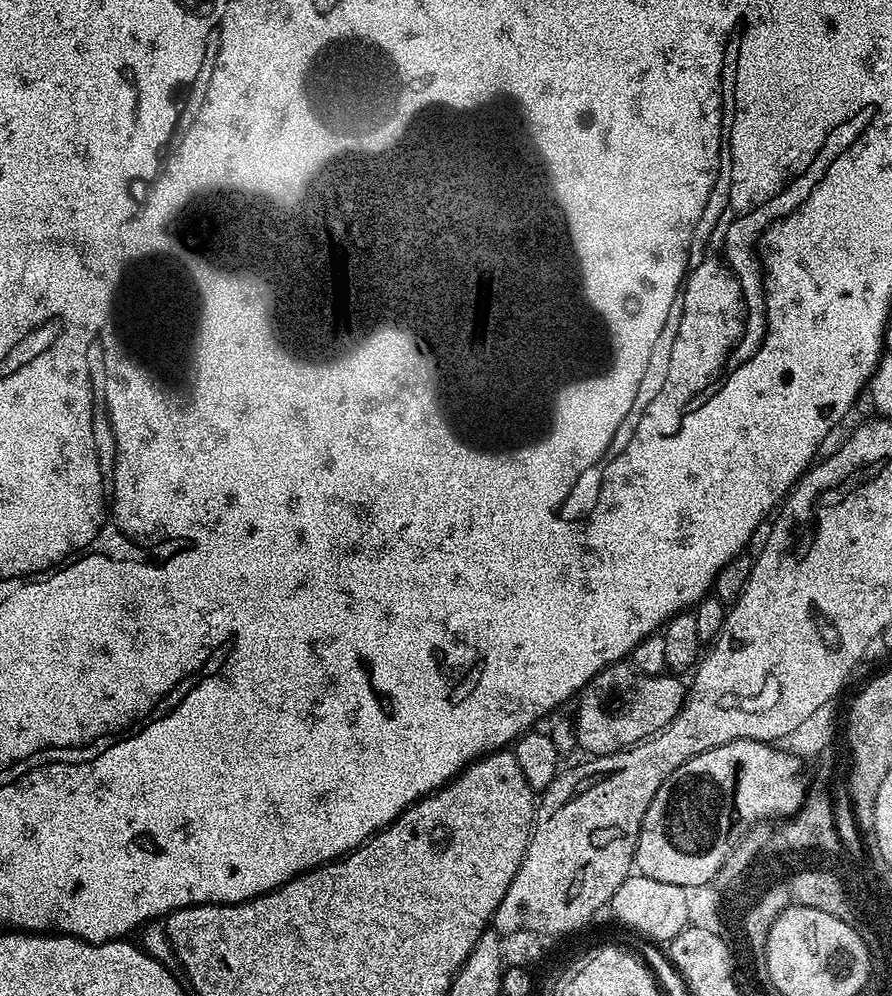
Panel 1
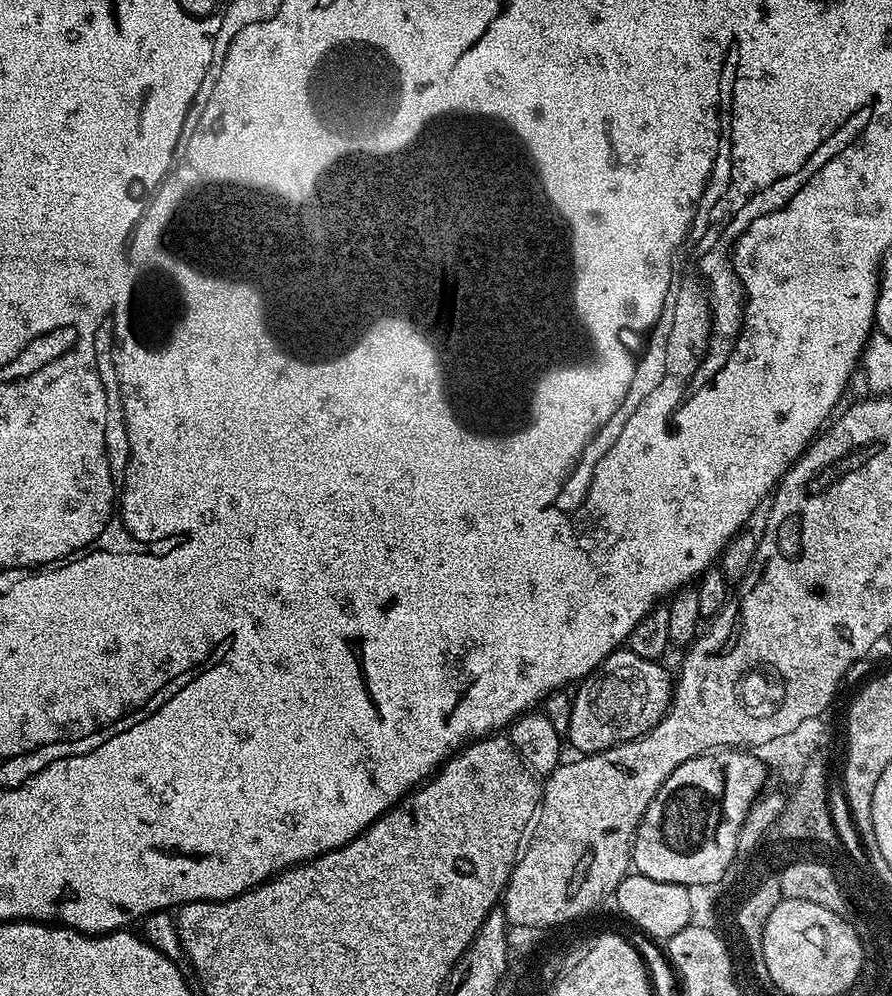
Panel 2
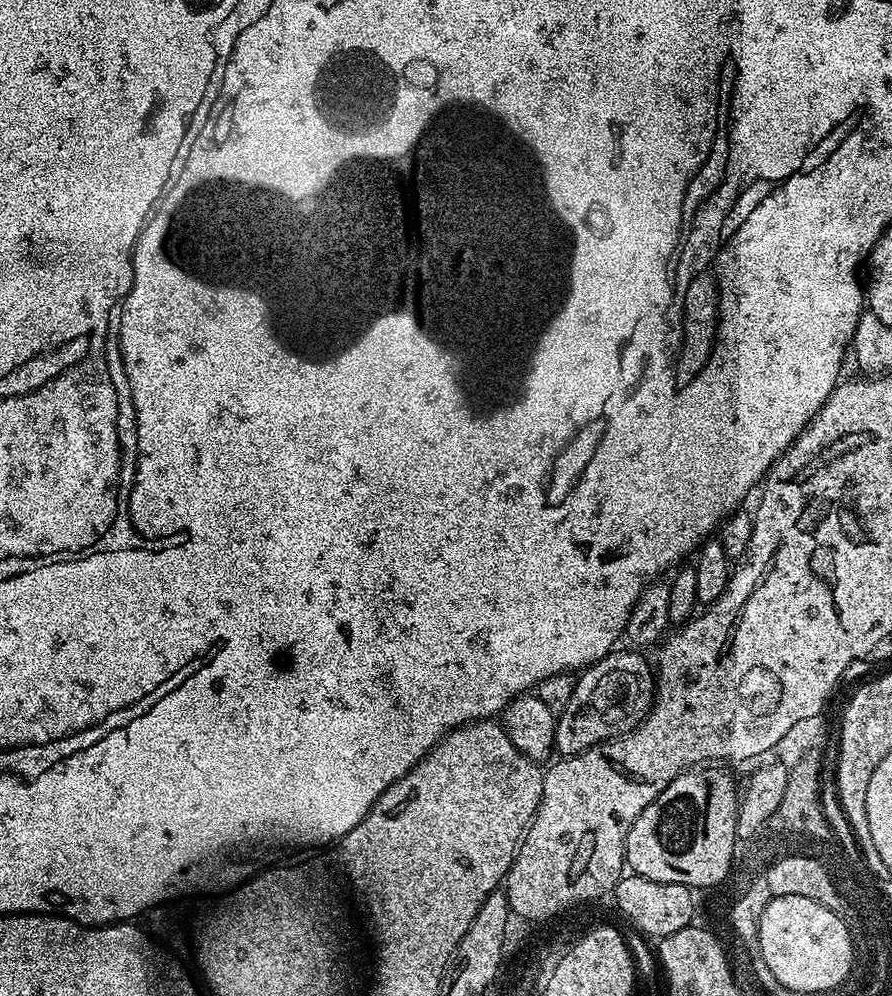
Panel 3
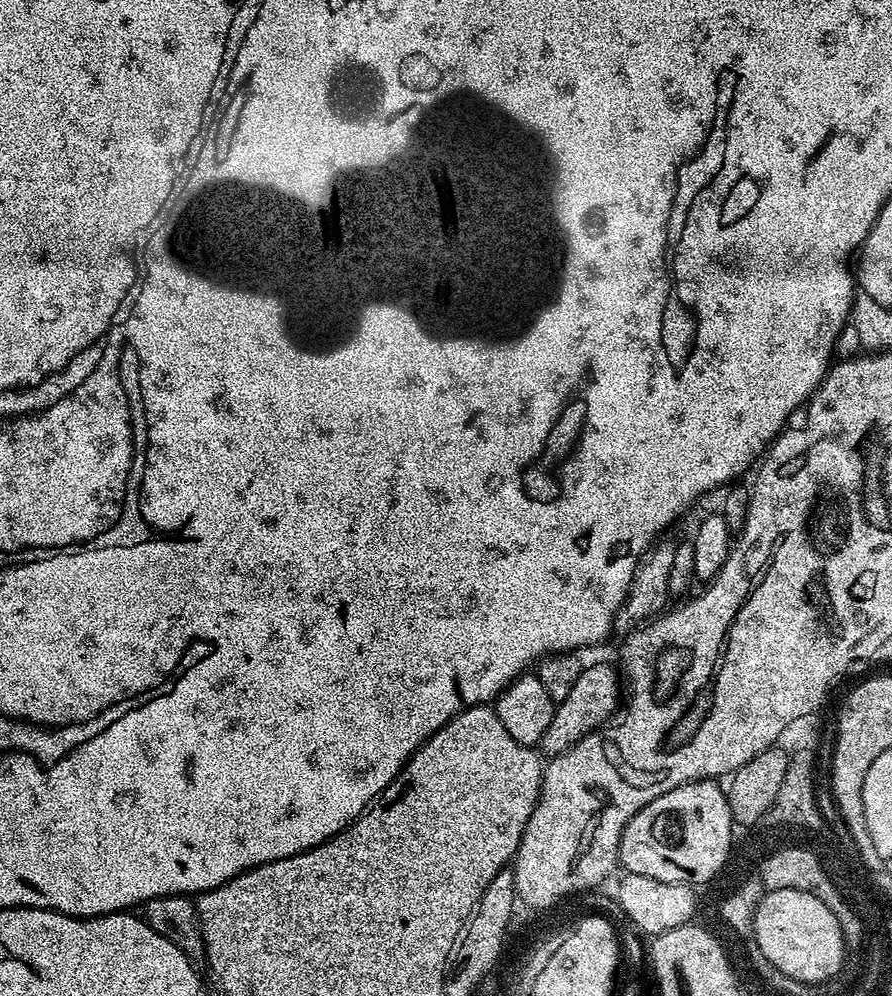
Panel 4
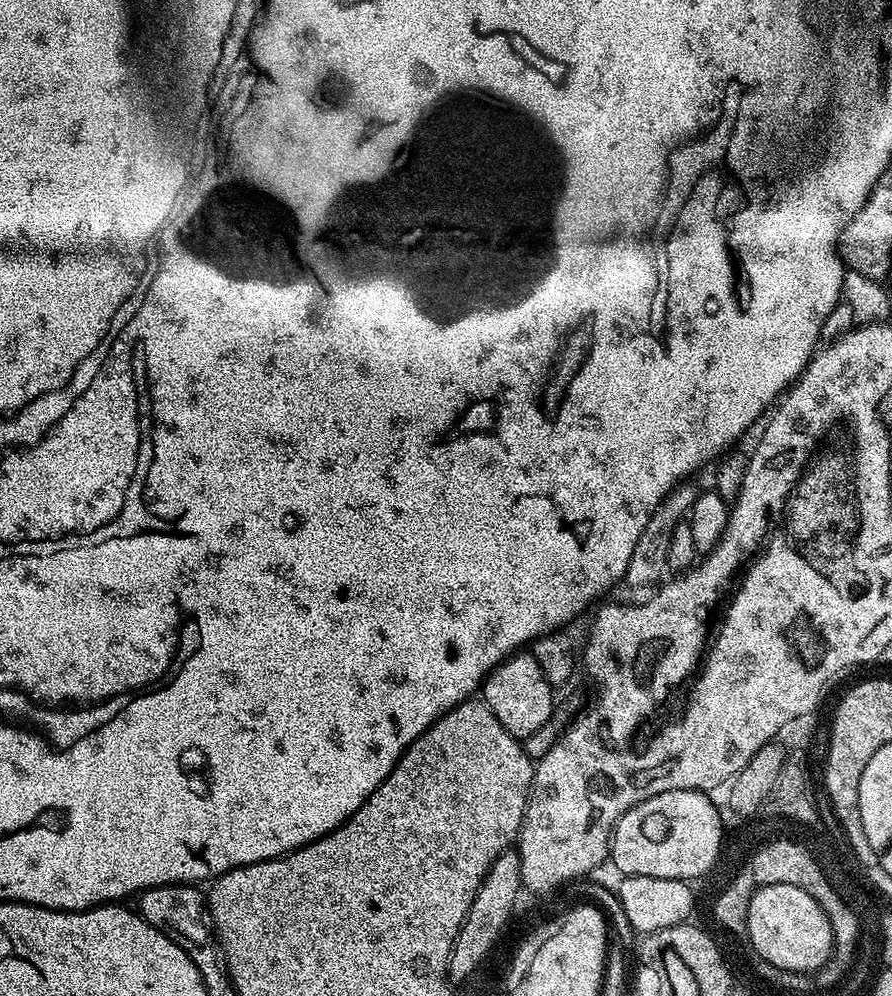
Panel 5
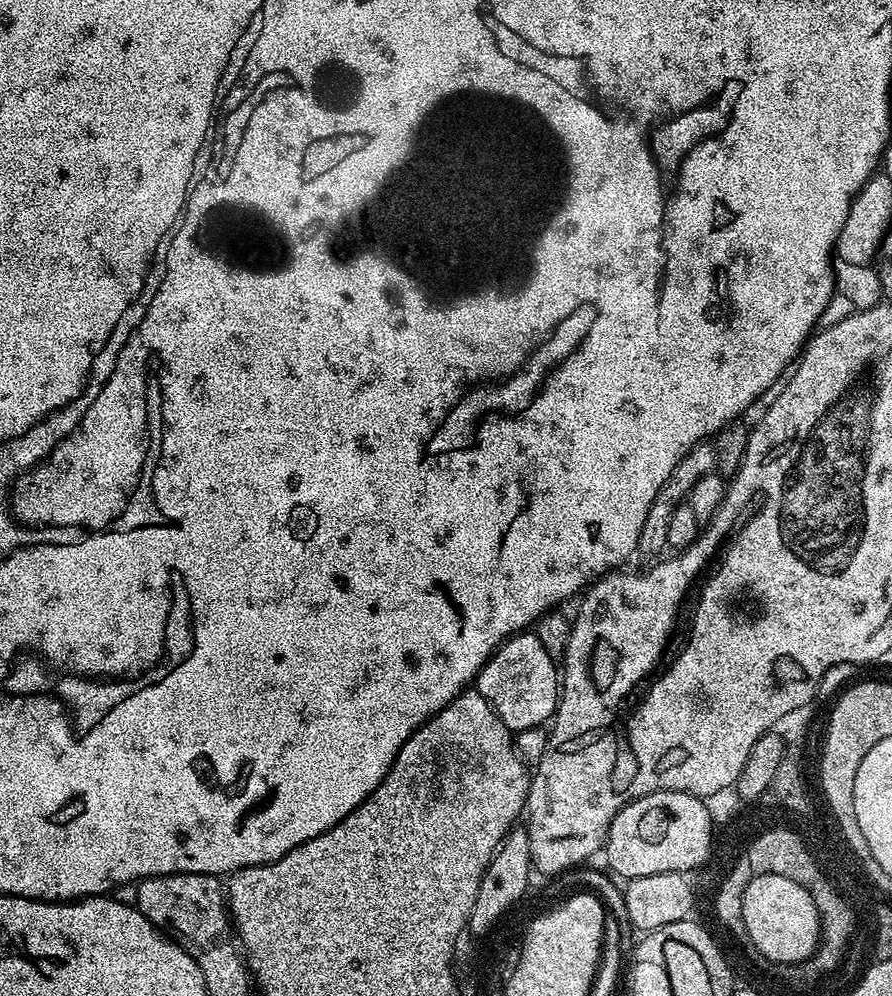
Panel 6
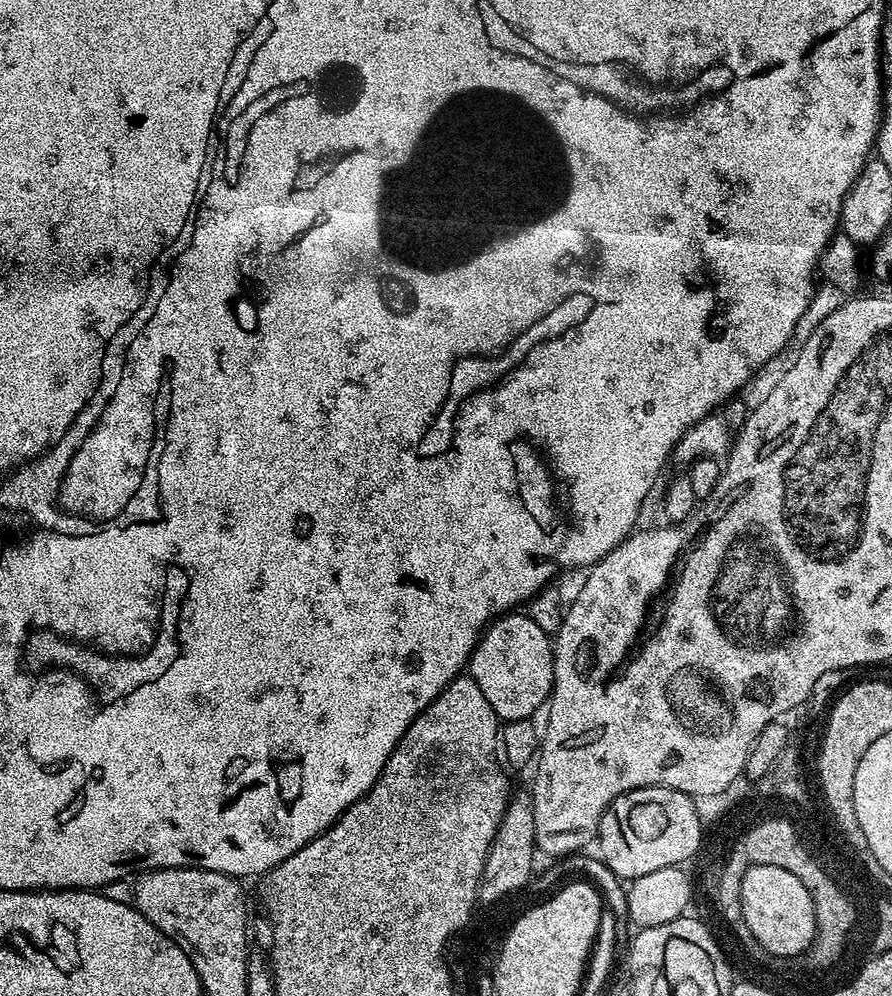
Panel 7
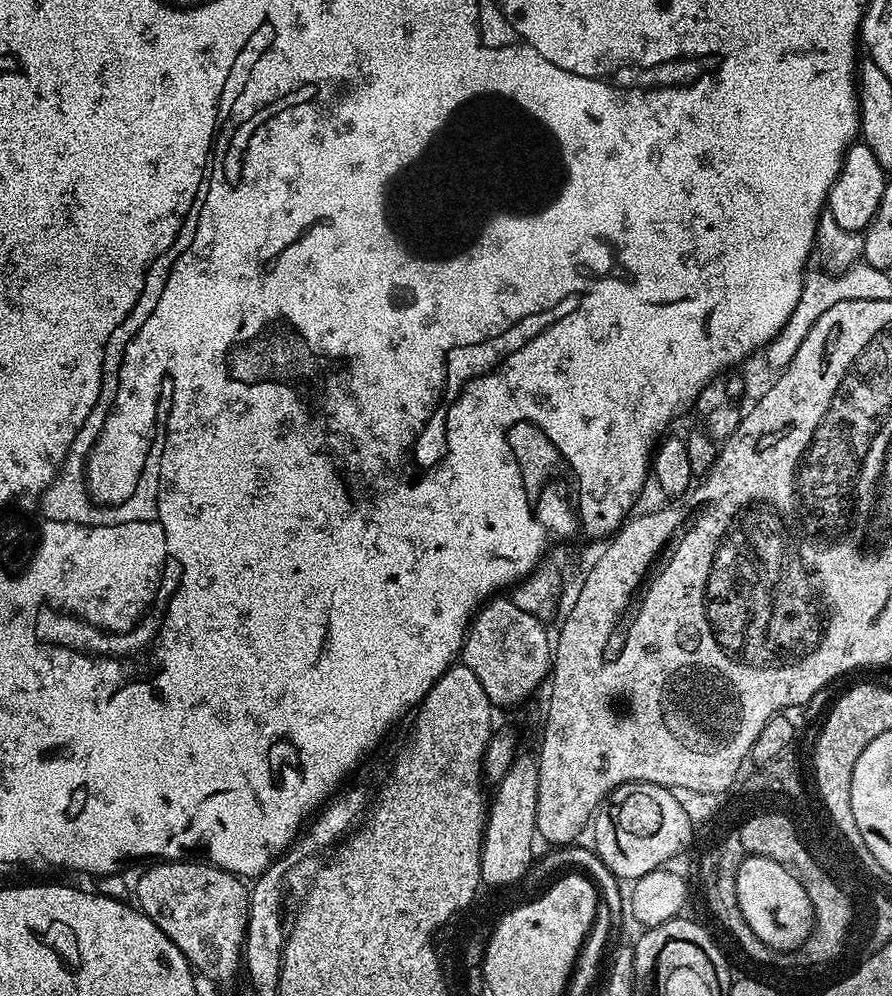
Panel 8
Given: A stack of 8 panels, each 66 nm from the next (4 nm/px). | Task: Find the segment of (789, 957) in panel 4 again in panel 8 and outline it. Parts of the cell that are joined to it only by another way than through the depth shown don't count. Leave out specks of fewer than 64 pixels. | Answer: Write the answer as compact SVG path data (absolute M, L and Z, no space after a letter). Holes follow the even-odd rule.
M745 855L736 875L736 897L742 910L742 918L746 918L746 926L750 926L756 937L766 942L766 946L770 946L774 951L794 952L808 940L808 935L812 932L810 898L806 898L802 882L798 882L798 878L794 878L794 874L790 874L778 862L774 862L771 858Z

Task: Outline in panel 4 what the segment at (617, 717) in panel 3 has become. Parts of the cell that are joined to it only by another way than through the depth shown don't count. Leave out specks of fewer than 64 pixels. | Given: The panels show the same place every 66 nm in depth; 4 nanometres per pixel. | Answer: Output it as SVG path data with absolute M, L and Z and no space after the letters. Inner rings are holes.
M589 663L578 675L578 680L571 687L570 694L556 704L554 718L550 718L550 726L546 726L546 734L542 734L538 745L541 757L551 758L570 750L570 746L577 744L587 732L605 727L617 715L616 687L619 684L621 687L622 676L615 667L613 668L608 664L590 665Z

